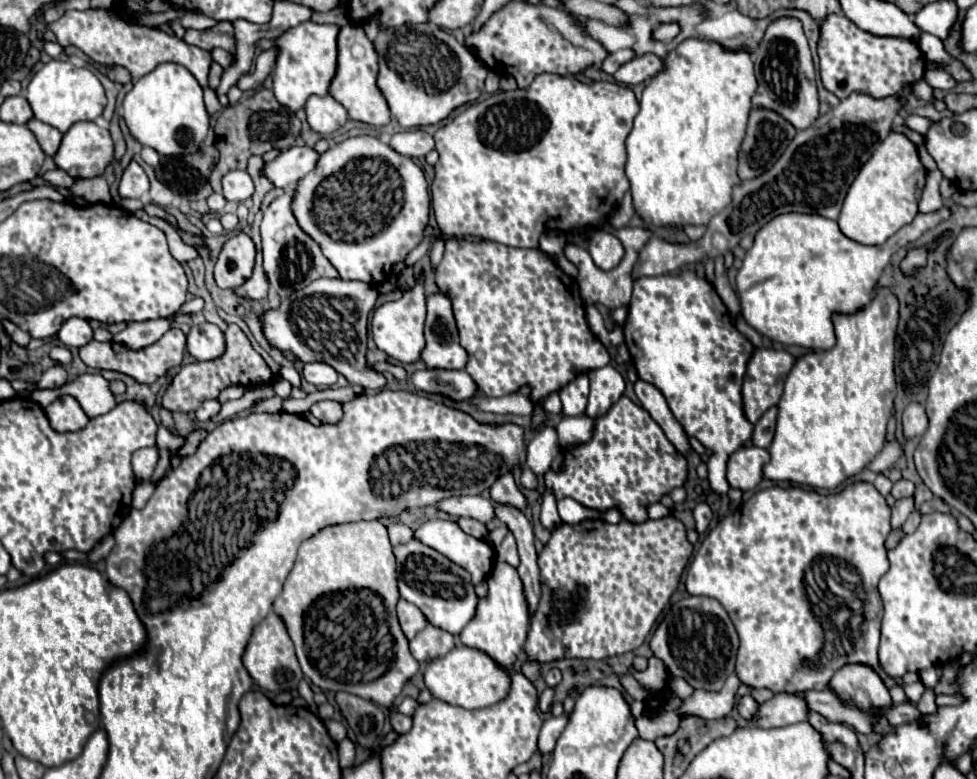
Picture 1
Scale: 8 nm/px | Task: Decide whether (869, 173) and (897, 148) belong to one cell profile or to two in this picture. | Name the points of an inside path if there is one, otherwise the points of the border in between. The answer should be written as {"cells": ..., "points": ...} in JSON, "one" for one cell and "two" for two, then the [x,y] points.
{"cells":"one","points":[[880,156]]}

